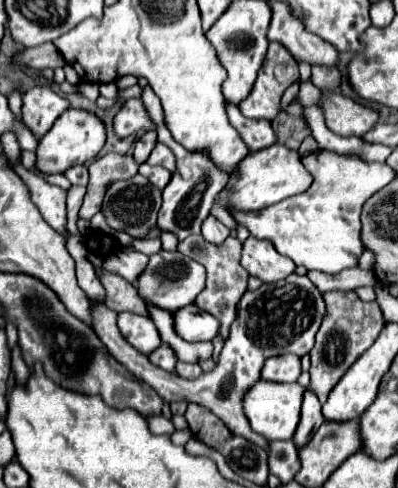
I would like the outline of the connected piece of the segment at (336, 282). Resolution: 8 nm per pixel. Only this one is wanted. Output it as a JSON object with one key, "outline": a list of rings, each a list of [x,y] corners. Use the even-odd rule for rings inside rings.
{"outline":[[[359,267],[343,270],[339,274],[325,274],[325,272],[311,270],[311,272],[307,272],[307,276],[321,292],[353,290],[353,288],[359,288],[359,286],[375,286],[377,284],[373,270],[363,270]]]}

